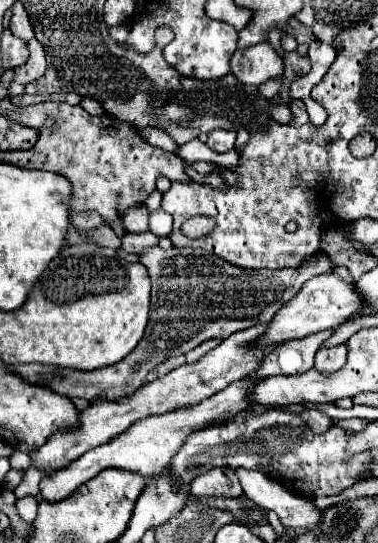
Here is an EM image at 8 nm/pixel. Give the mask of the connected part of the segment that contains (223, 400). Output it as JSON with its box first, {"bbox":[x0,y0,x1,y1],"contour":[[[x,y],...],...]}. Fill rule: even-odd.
{"bbox":[40,376,260,502],"contour":[[[246,376],[246,378],[226,386],[218,394],[214,394],[214,396],[210,396],[210,398],[206,398],[206,400],[190,406],[190,408],[174,410],[174,412],[168,412],[168,414],[162,414],[162,416],[148,416],[146,420],[138,420],[124,434],[116,436],[108,444],[86,452],[84,456],[74,460],[64,470],[58,470],[52,476],[42,478],[42,482],[40,482],[42,498],[50,500],[50,502],[64,500],[80,484],[84,484],[90,478],[98,476],[98,472],[102,472],[106,468],[118,468],[118,470],[124,470],[124,472],[140,474],[144,478],[154,478],[154,476],[162,474],[166,464],[174,456],[174,452],[178,452],[178,448],[182,448],[184,440],[190,436],[190,432],[202,430],[206,424],[222,420],[226,416],[234,416],[234,412],[242,412],[242,408],[250,408],[250,404],[246,404],[246,384],[254,384],[254,380],[260,380],[260,378]]]}

